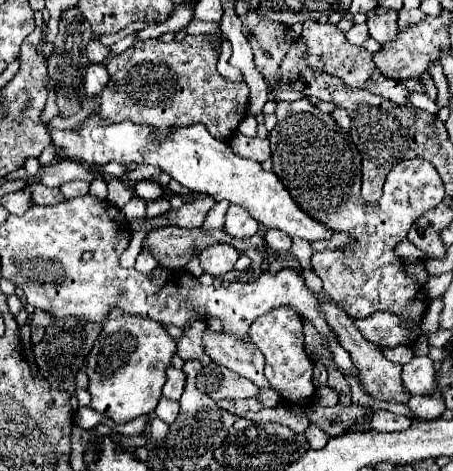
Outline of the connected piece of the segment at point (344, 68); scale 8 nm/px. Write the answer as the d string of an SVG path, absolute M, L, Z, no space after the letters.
M305 21L303 23L303 31L301 31L301 37L307 45L307 55L305 55L305 61L309 67L313 69L319 69L319 71L325 71L329 73L331 77L337 77L343 81L343 85L347 87L357 87L357 89L367 89L371 93L377 93L389 101L395 101L397 105L405 105L407 103L407 89L401 85L401 81L393 81L389 77L385 77L377 65L373 63L373 57L371 53L365 49L365 47L357 47L357 45L351 45L347 39L345 39L345 33L337 27L337 25L331 25L331 23L317 23L317 21Z

